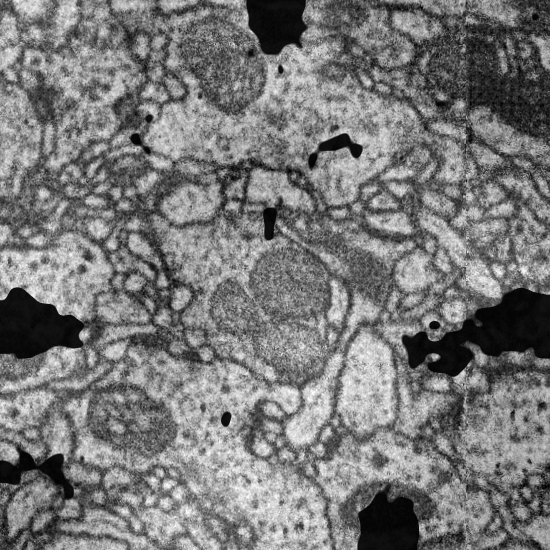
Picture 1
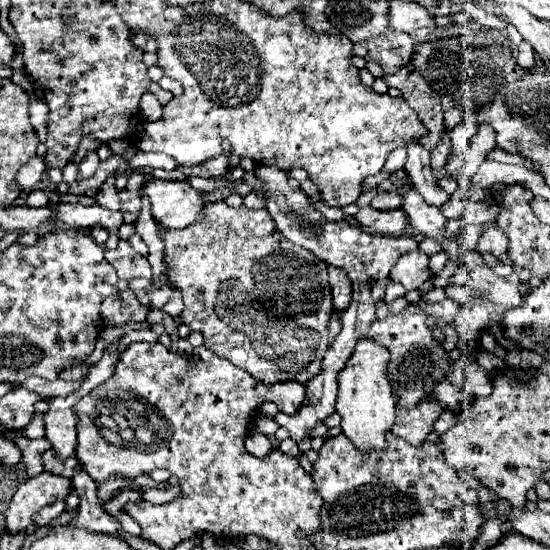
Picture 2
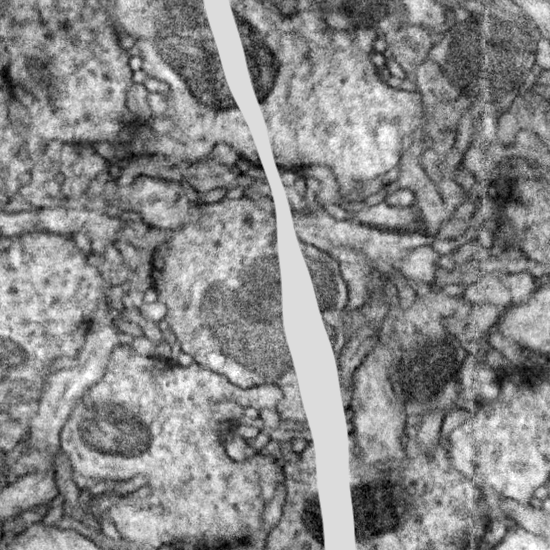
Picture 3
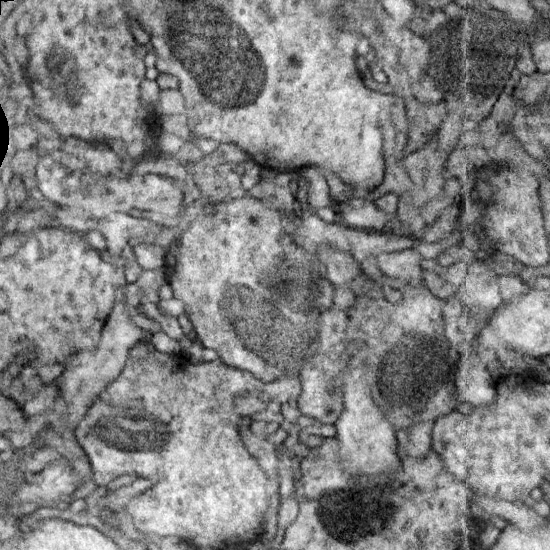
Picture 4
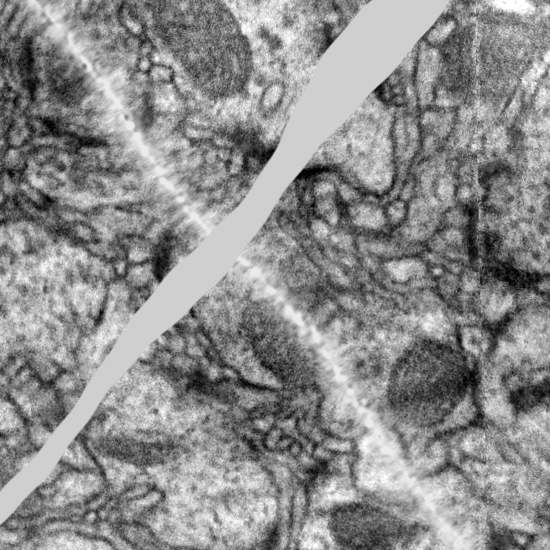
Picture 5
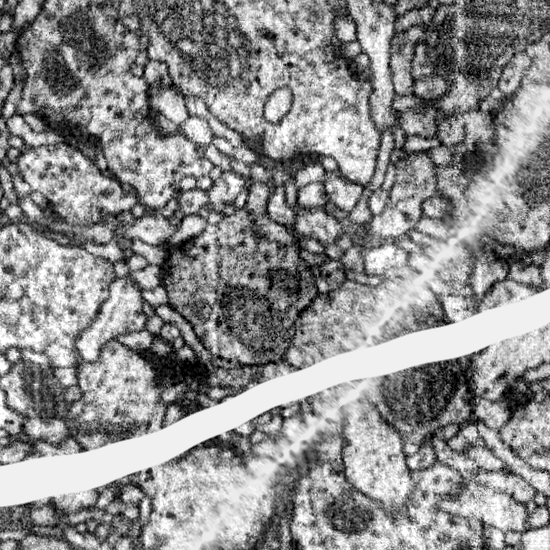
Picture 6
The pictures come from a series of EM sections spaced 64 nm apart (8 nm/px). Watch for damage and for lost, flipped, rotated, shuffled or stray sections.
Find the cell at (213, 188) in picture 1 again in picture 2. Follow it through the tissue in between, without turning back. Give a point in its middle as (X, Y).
(174, 204)

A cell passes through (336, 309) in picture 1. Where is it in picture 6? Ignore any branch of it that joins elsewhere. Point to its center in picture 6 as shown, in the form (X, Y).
(313, 224)

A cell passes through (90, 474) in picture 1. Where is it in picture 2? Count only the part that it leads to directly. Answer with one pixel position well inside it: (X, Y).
(67, 469)

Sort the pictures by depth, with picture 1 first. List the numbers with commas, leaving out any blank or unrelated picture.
1, 2, 3, 4, 5, 6

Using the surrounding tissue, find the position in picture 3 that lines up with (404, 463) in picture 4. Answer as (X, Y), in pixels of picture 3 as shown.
(414, 461)

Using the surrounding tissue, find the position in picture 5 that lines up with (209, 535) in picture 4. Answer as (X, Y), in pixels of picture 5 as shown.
(221, 547)

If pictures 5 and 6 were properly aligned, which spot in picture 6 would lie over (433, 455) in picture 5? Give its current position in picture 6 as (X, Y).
(428, 452)

